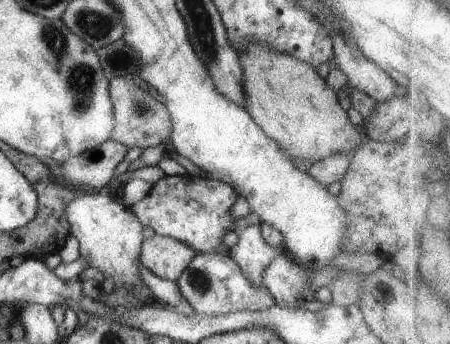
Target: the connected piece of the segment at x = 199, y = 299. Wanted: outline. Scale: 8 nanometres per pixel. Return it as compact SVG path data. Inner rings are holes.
M226 252L198 253L175 283L180 288L180 294L196 313L228 315L240 310L256 312L278 306L276 298L264 286L254 286L252 280L244 276L240 266Z

